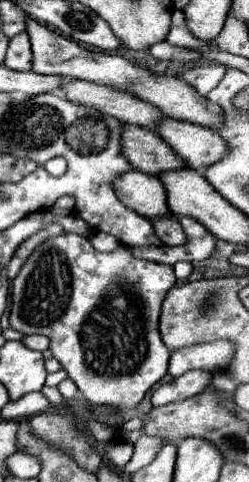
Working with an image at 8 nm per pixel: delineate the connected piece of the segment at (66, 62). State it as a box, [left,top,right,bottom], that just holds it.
[28,19,224,129]

